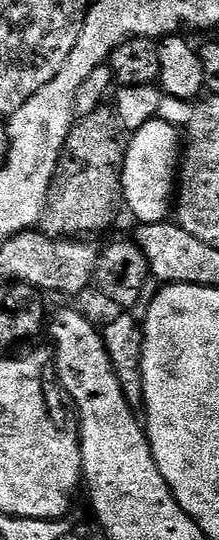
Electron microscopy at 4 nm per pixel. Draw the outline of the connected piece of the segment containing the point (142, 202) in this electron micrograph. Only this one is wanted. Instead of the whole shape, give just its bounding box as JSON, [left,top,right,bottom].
[123,118,181,224]

